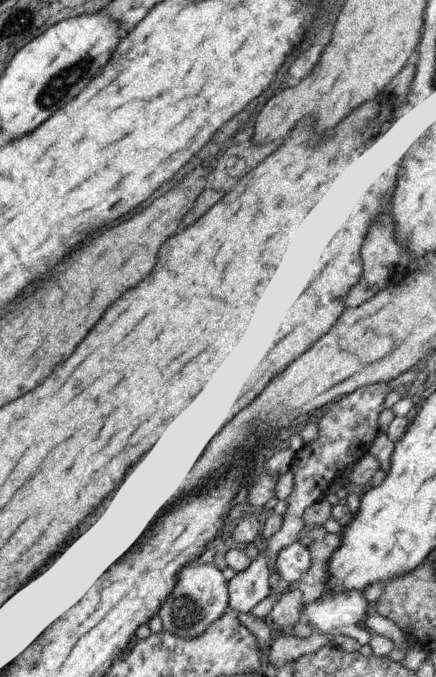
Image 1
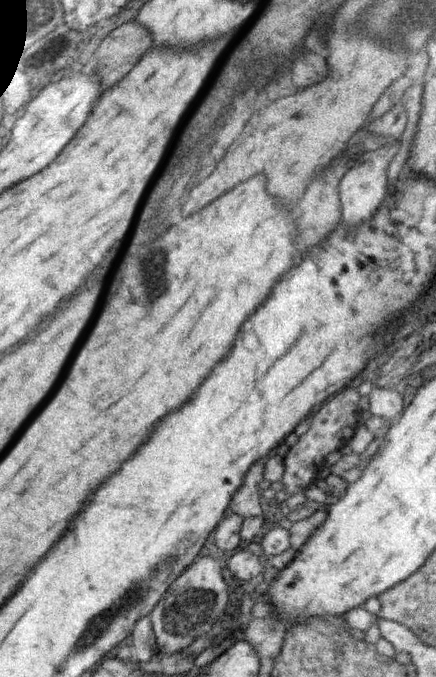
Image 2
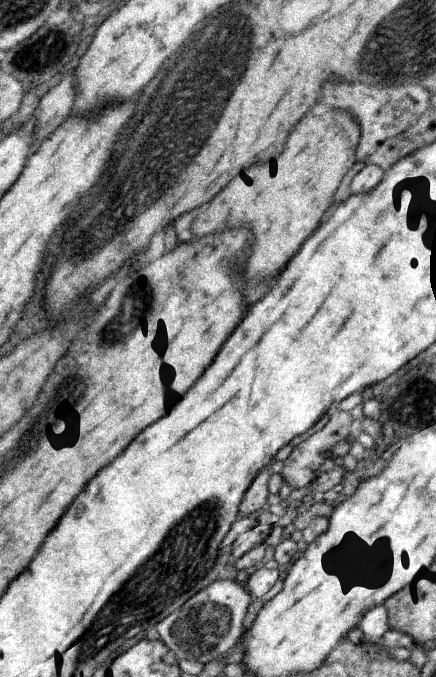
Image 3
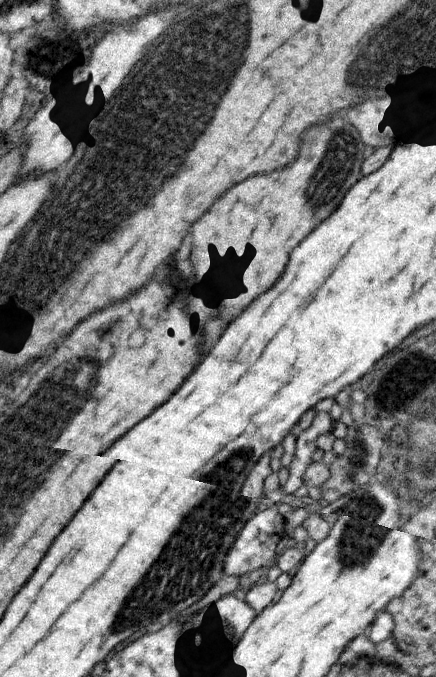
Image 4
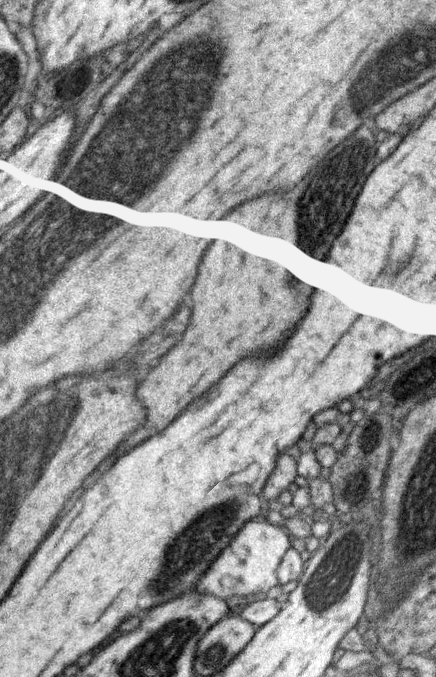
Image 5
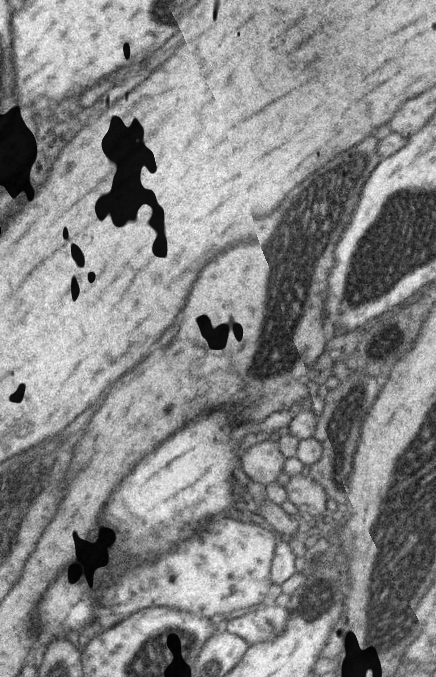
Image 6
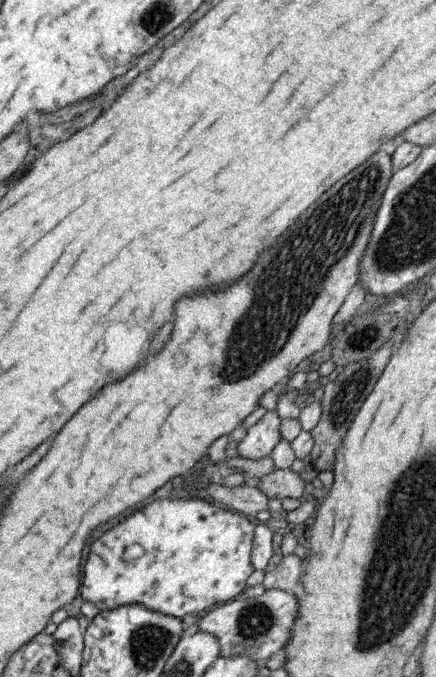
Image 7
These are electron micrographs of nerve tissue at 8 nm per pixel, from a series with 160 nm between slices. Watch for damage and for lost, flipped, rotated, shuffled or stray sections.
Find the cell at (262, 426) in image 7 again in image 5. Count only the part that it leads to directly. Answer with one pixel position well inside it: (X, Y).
(285, 473)

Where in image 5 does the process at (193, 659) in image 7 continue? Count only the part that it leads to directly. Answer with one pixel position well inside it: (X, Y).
(231, 635)

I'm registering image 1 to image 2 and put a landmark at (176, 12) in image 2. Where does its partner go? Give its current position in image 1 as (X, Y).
(153, 1)

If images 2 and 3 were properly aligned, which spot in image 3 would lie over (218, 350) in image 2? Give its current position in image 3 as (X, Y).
(214, 361)

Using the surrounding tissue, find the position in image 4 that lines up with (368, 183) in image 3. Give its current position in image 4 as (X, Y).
(367, 176)

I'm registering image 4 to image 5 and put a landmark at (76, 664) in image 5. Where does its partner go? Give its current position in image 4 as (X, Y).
(93, 656)

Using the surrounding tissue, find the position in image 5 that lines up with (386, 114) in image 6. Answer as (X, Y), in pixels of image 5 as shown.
(386, 111)

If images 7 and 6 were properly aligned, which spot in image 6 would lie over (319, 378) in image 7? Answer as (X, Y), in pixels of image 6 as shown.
(317, 368)

